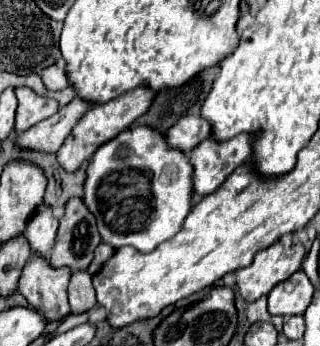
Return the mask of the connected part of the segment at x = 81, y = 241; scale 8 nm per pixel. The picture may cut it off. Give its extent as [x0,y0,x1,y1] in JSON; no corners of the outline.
[49,198,101,274]

